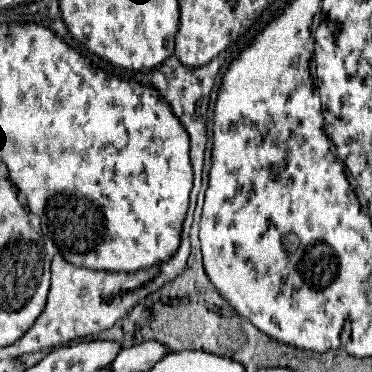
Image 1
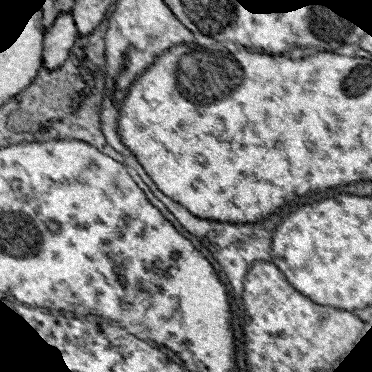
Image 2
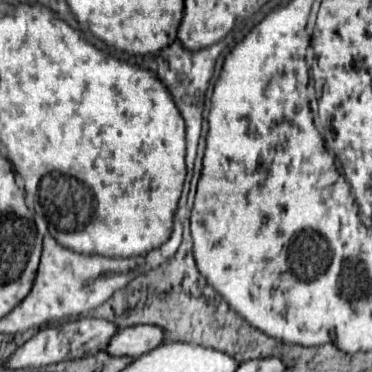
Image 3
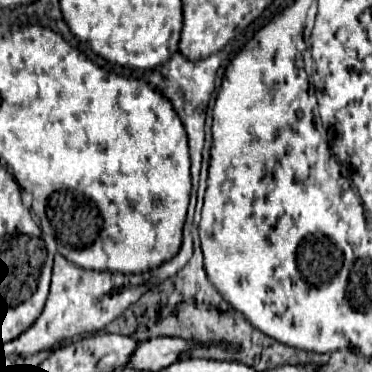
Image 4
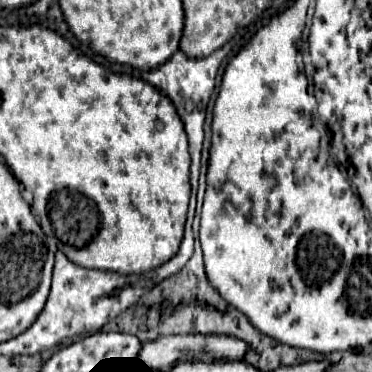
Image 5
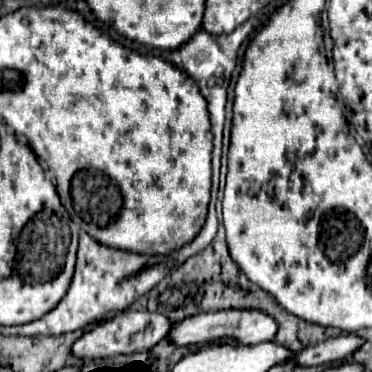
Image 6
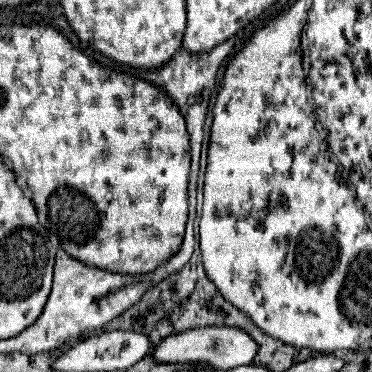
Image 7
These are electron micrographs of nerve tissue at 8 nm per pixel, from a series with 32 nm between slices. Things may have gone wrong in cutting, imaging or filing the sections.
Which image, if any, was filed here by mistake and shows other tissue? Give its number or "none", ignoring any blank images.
none

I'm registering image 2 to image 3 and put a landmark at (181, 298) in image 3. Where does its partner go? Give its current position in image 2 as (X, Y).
(62, 108)

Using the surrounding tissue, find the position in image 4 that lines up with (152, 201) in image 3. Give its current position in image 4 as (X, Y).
(160, 215)

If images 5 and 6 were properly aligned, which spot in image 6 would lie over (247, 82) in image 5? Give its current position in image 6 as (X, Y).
(268, 61)

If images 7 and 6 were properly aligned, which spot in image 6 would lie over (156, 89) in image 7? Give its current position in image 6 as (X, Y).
(177, 69)

